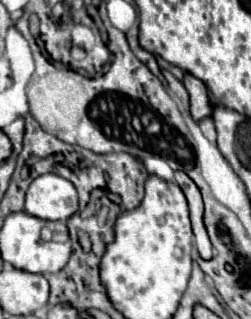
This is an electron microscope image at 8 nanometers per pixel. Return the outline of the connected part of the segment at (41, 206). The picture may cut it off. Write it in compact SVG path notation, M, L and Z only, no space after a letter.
M45 173L37 177L25 197L25 211L47 221L67 221L77 211L77 191L71 181Z

